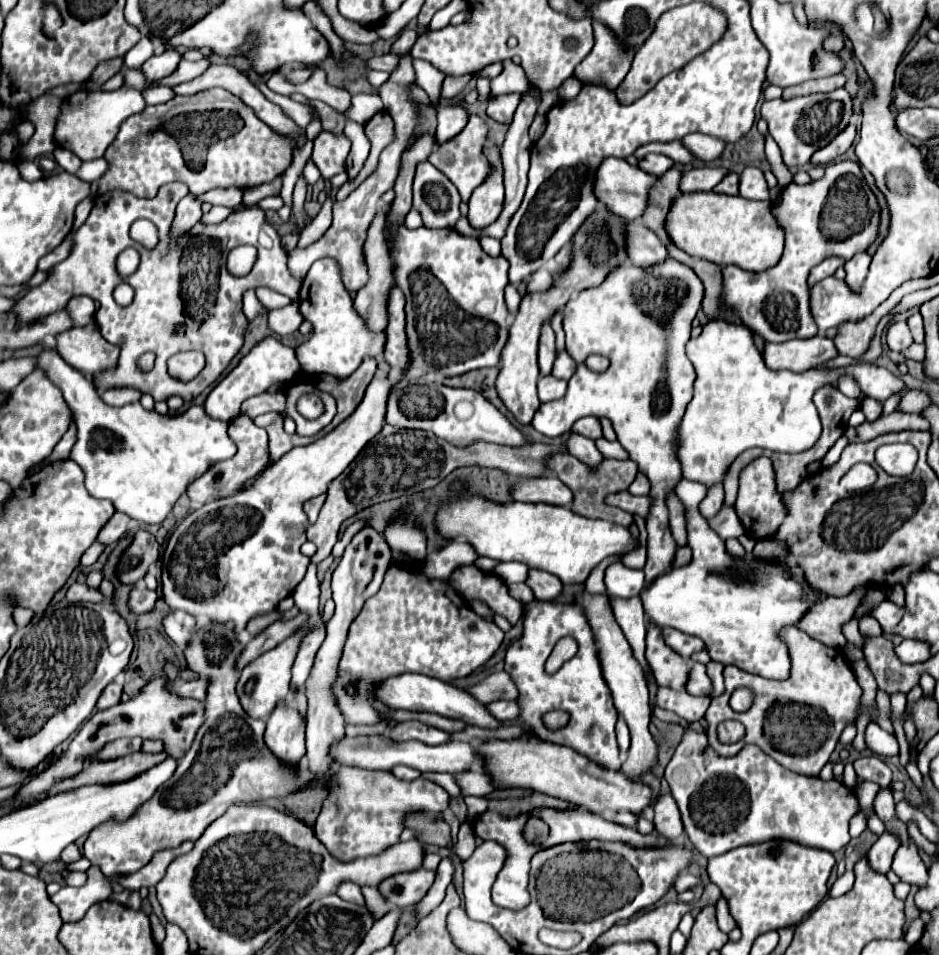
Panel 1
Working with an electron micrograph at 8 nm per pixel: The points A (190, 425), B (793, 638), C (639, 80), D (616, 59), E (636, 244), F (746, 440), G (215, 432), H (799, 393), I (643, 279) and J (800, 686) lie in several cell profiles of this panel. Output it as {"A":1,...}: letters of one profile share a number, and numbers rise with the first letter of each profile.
{"A":1,"B":2,"C":3,"D":4,"E":5,"F":6,"G":1,"H":6,"I":7,"J":2}

